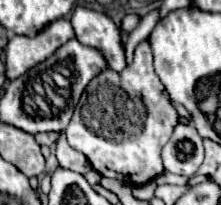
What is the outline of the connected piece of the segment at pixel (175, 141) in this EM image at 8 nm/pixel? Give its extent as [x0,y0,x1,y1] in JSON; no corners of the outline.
[162,122,204,176]

